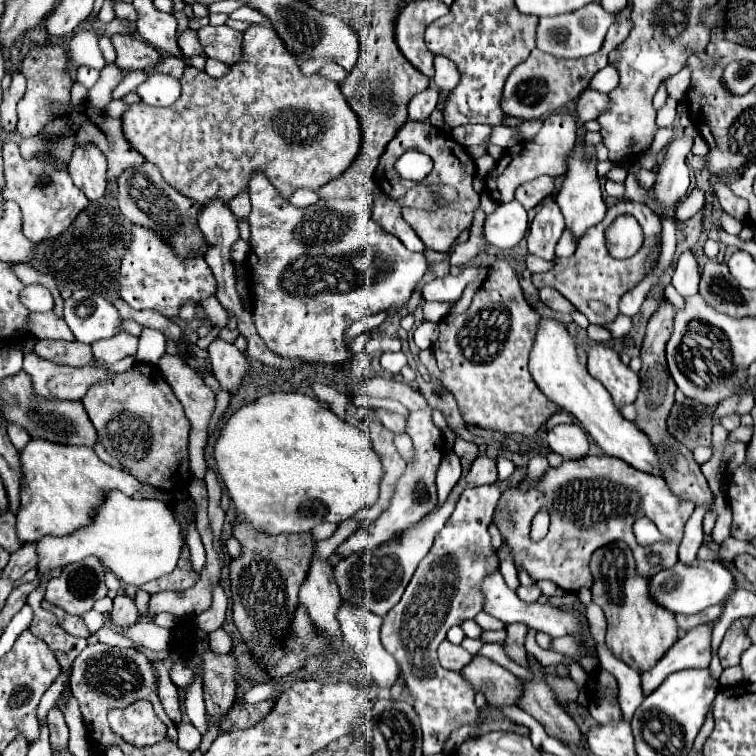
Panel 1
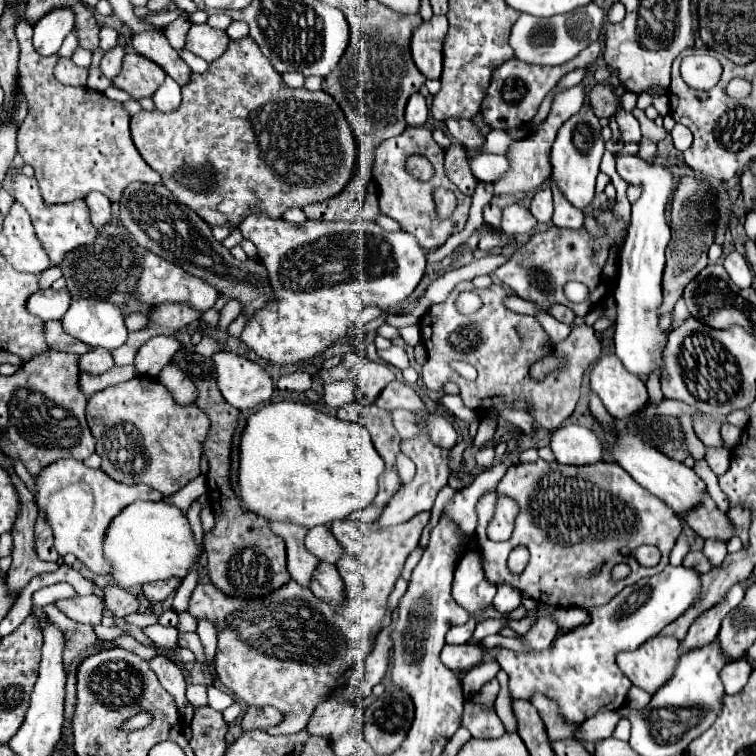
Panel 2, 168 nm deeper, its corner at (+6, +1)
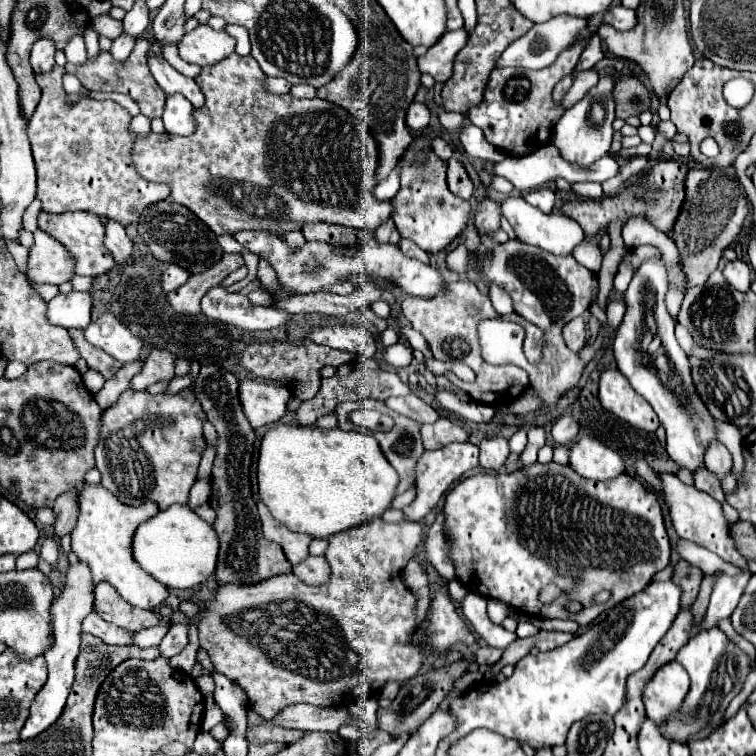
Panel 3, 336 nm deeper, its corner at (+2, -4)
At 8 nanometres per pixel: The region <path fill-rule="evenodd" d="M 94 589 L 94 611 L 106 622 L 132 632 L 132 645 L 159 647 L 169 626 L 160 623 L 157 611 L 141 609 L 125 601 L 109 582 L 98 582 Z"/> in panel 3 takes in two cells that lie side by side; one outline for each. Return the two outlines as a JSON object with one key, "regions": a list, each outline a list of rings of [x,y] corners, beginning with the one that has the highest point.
{"regions":[[[[98,582],[94,589],[94,611],[106,622],[136,632],[160,624],[157,611],[141,609],[125,601],[109,582]]],[[[160,623],[157,626],[145,628],[132,633],[132,645],[139,647],[159,647],[163,637],[167,635],[169,626],[167,623]]]]}

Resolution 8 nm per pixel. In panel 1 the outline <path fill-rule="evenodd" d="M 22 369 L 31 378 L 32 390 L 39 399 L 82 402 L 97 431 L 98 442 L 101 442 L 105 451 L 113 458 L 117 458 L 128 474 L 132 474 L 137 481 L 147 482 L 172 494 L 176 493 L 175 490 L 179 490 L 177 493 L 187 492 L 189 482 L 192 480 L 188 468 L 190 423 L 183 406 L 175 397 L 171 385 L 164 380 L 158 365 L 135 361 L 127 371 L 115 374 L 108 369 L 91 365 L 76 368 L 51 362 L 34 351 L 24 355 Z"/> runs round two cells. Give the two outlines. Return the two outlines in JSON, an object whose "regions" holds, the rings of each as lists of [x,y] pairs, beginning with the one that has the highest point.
{"regions":[[[[36,351],[24,355],[22,369],[31,378],[32,390],[39,399],[70,400],[74,402],[81,401],[92,384],[101,380],[108,380],[115,374],[108,369],[101,369],[91,365],[76,368],[51,362],[51,360],[40,357]]],[[[135,361],[127,371],[116,373],[108,380],[95,382],[89,387],[81,399],[85,412],[89,415],[98,442],[104,446],[105,451],[113,458],[117,458],[128,474],[132,474],[137,481],[147,482],[155,488],[166,490],[175,494],[187,492],[189,482],[192,480],[188,468],[188,436],[190,423],[185,416],[183,406],[175,397],[171,385],[164,380],[158,365]]]]}

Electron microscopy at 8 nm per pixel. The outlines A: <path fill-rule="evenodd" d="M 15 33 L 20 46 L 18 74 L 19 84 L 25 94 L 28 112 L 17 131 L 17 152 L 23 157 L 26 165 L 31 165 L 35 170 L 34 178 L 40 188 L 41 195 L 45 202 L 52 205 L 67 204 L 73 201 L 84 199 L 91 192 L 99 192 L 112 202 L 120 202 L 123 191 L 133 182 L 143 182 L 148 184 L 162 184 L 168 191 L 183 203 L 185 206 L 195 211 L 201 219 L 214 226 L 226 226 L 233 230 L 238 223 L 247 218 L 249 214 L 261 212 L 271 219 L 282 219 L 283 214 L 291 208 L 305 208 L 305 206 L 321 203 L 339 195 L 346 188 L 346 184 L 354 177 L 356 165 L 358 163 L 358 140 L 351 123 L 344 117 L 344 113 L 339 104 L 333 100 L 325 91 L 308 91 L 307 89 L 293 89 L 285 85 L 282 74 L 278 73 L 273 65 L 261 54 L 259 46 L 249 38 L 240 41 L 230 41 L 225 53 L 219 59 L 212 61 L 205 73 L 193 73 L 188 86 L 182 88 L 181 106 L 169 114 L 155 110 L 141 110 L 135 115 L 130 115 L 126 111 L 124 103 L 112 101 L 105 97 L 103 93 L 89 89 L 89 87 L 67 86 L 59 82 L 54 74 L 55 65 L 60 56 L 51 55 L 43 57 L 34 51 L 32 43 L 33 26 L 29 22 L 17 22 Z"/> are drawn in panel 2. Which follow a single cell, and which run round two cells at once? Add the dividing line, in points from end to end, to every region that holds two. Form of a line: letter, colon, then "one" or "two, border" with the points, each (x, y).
A: two, border (132, 116), (129, 120), (129, 131), (136, 151), (160, 176), (162, 183)

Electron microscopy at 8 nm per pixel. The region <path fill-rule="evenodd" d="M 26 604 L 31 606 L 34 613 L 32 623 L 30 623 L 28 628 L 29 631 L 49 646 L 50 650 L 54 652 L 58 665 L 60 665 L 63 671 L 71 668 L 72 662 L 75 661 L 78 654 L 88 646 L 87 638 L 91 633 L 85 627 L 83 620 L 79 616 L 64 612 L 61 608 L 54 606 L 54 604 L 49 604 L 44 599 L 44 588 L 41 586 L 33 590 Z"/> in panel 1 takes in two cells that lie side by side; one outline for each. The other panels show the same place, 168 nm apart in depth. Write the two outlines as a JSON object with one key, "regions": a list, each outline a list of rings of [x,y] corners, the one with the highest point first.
{"regions":[[[[39,586],[29,595],[26,604],[31,606],[34,616],[29,631],[49,646],[63,671],[71,668],[72,662],[88,646],[88,637],[72,636],[58,625],[58,618],[41,607],[44,588]]],[[[42,600],[41,607],[46,611],[52,612],[58,618],[58,625],[60,628],[64,628],[72,636],[89,637],[90,631],[85,627],[85,623],[79,616],[71,615],[68,612],[64,612],[61,608],[49,604],[47,600]]]]}

